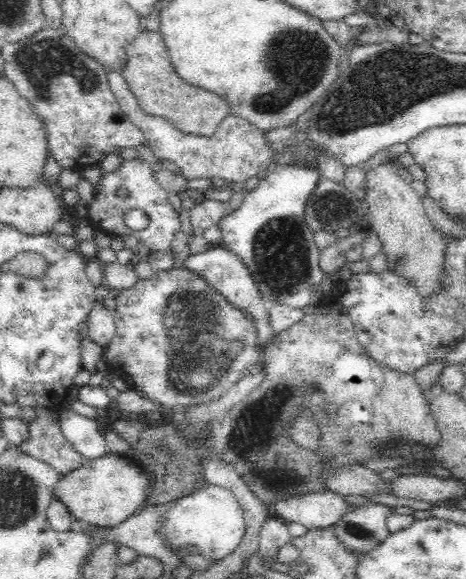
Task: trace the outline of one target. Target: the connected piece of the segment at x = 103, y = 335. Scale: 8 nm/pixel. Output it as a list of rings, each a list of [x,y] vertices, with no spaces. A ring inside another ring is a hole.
[[[98,300],[84,322],[85,336],[92,342],[105,346],[115,336],[115,329],[113,311],[106,308],[102,300]]]

